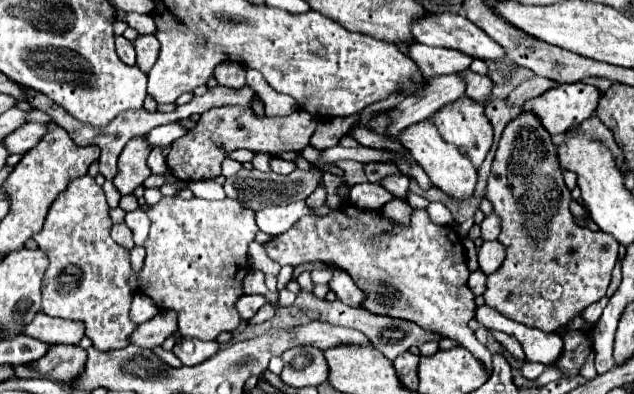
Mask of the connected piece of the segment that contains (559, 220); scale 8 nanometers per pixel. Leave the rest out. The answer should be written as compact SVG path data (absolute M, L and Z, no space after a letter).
M518 114L506 126L494 156L486 198L494 204L494 212L502 218L502 232L498 240L506 246L506 260L488 276L488 290L484 292L488 306L520 324L544 332L556 332L568 326L588 304L606 296L612 268L618 258L618 242L606 232L592 232L574 224L574 216L568 210L572 196L562 178L556 146L534 114Z

